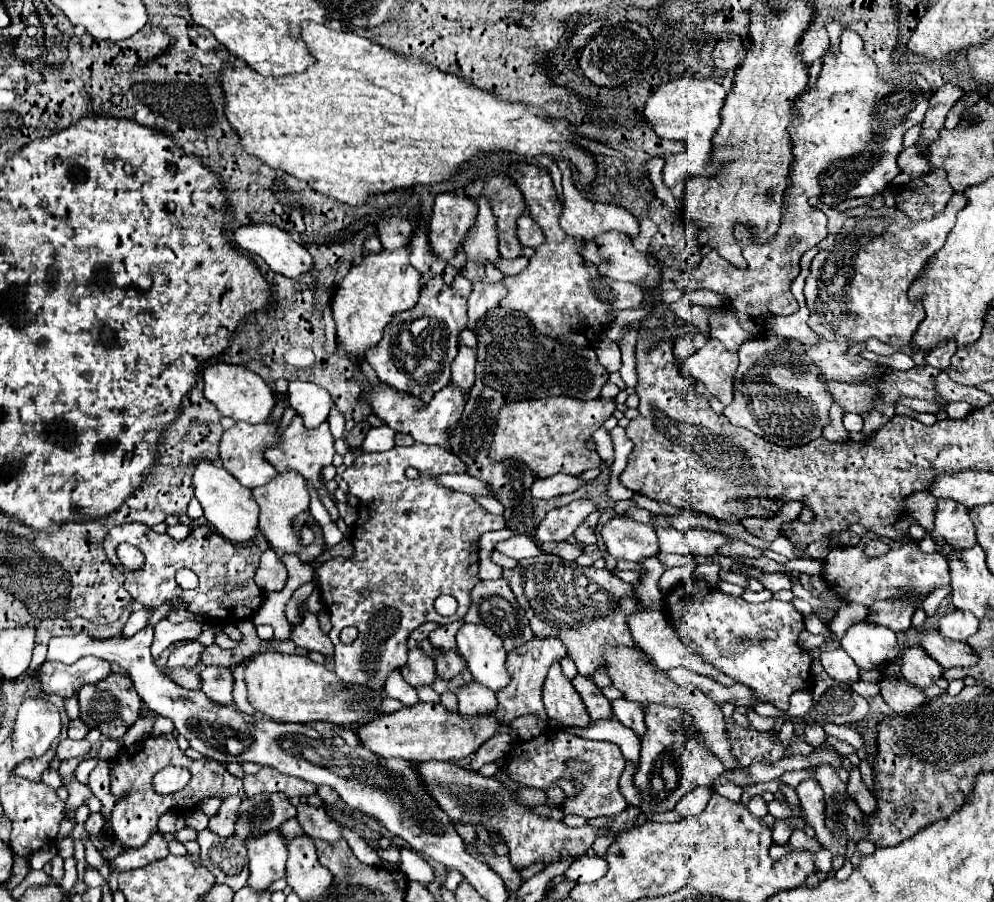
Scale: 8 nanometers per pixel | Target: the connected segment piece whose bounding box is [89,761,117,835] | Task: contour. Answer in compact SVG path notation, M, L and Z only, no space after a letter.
M99 761L97 767L91 771L91 777L89 777L89 787L93 791L93 795L103 803L103 809L101 809L101 815L105 819L105 829L103 829L103 835L109 835L109 815L111 815L111 809L115 805L115 797L111 795L109 791L109 771L111 771L111 765L109 761Z

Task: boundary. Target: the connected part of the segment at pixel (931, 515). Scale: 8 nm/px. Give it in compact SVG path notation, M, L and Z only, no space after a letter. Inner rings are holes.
M929 491L913 493L907 497L907 513L905 515L913 517L915 521L919 521L919 525L923 525L927 531L931 531L933 519L935 519L935 505L937 505L937 499L931 497Z

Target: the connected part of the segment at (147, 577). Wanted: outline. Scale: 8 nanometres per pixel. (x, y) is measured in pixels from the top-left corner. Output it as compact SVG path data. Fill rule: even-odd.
M127 523L127 525L113 527L107 533L103 545L105 545L105 553L107 553L109 561L117 569L123 571L125 589L131 593L131 597L137 603L141 603L147 609L157 609L159 605L163 605L169 599L173 605L185 603L189 611L203 615L207 621L223 623L221 607L227 609L225 621L241 621L241 619L253 617L253 613L259 609L259 605L263 601L263 593L253 581L253 575L257 571L259 557L261 557L259 547L235 545L235 543L223 539L219 533L207 535L207 525L193 529L185 541L175 541L167 533L159 535L151 527L145 527L141 523ZM119 543L131 543L131 545L139 547L139 551L145 555L145 563L141 569L129 571L127 567L123 567L119 563L119 557L117 557ZM183 567L195 571L199 577L199 585L191 591L185 591L175 583L175 573Z

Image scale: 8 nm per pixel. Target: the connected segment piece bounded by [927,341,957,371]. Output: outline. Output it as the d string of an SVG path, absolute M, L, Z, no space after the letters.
M949 341L947 345L943 345L943 347L939 347L939 349L933 349L933 351L927 355L927 365L937 367L939 371L947 371L947 365L951 363L951 357L953 357L955 351L957 351L957 345Z

